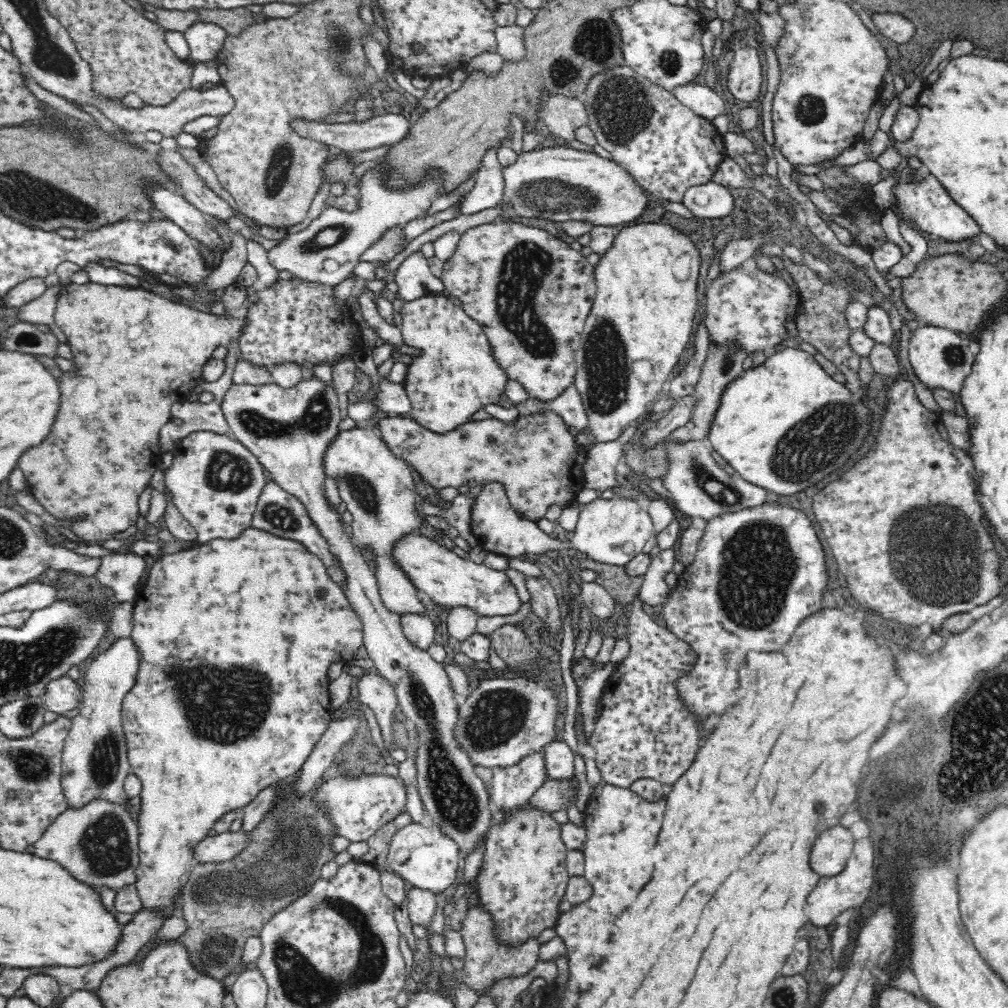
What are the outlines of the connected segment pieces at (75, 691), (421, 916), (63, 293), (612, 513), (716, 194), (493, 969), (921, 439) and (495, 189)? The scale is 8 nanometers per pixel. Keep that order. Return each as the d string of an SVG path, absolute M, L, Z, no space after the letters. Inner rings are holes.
M64 676L60 680L54 680L46 686L46 692L41 697L45 704L45 710L54 712L58 716L66 716L70 710L79 707L81 702L80 683Z
M411 887L408 890L408 922L410 926L428 928L438 912L438 899L426 890Z
M89 281L88 284L68 284L62 285L59 298L54 312L54 322L60 328L62 333L68 337L68 342L75 355L74 363L80 368L84 374L84 378L80 380L74 376L70 376L69 380L60 380L60 390L62 390L62 404L60 404L60 414L54 426L54 434L52 440L48 440L46 444L42 444L42 448L28 452L26 458L22 458L22 464L18 464L18 470L26 476L29 492L34 496L50 514L57 519L71 519L82 516L82 520L76 520L72 523L74 533L82 538L84 542L94 542L97 540L106 540L114 533L130 530L132 526L141 526L143 523L140 514L139 500L142 492L150 487L152 474L161 468L161 458L164 450L161 448L159 441L160 430L171 422L171 406L182 400L186 400L187 396L193 392L193 388L198 384L201 378L202 367L211 360L212 352L216 346L226 346L227 340L239 335L242 330L242 321L228 321L223 323L223 319L194 310L186 305L158 296L147 289L138 287L130 287L129 285L106 286ZM80 390L86 390L86 402L82 402L80 398Z
M604 495L581 505L574 536L568 542L556 542L556 547L560 551L574 548L575 553L582 552L601 564L624 566L644 550L644 544L654 533L654 523L640 504L621 496Z
M712 180L688 188L681 203L701 219L719 219L732 210L733 196L729 188L720 186Z
M483 906L467 912L461 929L464 946L466 947L466 962L464 969L456 973L457 978L481 995L481 990L497 978L505 976L524 976L534 972L539 961L540 940L532 935L522 942L514 943L502 939L498 933L498 923L494 915Z
M896 379L888 390L888 404L886 414L882 415L882 425L878 436L878 448L864 458L844 480L834 480L824 488L820 494L812 498L812 516L822 532L824 542L834 554L834 560L838 568L844 574L847 584L856 598L863 606L869 610L880 614L883 618L897 621L900 626L907 628L918 628L918 630L929 630L941 626L941 623L962 614L969 612L972 608L986 606L992 602L996 596L1002 594L1004 588L1004 572L1002 572L1002 550L994 544L994 534L992 534L992 523L988 524L988 517L984 522L984 507L980 493L978 493L978 477L976 467L971 457L960 452L950 440L950 435L944 426L943 418L938 413L926 409L916 395L916 386L910 380Z
M491 149L482 160L482 166L475 172L475 185L462 204L462 214L476 214L496 206L503 193L502 167L495 149Z

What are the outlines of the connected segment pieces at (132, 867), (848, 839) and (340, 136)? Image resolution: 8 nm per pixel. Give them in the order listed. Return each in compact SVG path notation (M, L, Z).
M96 796L87 801L86 804L70 805L45 830L44 835L34 844L36 856L55 860L64 865L78 879L93 884L98 890L99 886L103 884L116 889L136 884L138 868L140 868L139 841L141 835L136 813L132 810L132 802L128 797L124 797L121 801L112 801L105 797Z
M841 824L822 832L811 850L810 866L820 876L829 877L846 866L853 854L855 841L850 830Z
M387 114L375 116L369 120L360 122L342 122L342 124L312 124L312 122L290 122L296 126L296 130L304 136L310 136L314 140L320 140L334 146L335 149L345 151L366 152L372 148L382 148L388 144L397 143L406 132L407 121L401 115Z

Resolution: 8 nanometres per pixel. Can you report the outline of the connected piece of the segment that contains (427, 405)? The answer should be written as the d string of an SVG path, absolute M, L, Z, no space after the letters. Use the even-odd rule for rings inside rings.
M433 295L415 302L404 302L401 315L403 323L398 328L407 346L424 351L422 356L414 358L408 380L403 384L411 400L409 412L412 421L434 435L446 435L466 423L467 416L476 412L476 409L498 402L507 378L492 363L490 348L487 347L487 338L483 336L482 329L464 315L462 308L454 306L444 296Z

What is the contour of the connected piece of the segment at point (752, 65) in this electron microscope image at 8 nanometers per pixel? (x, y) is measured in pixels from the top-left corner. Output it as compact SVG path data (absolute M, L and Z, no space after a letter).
M747 43L744 48L733 53L726 72L726 88L736 100L752 103L760 96L762 84L762 67L757 45Z

